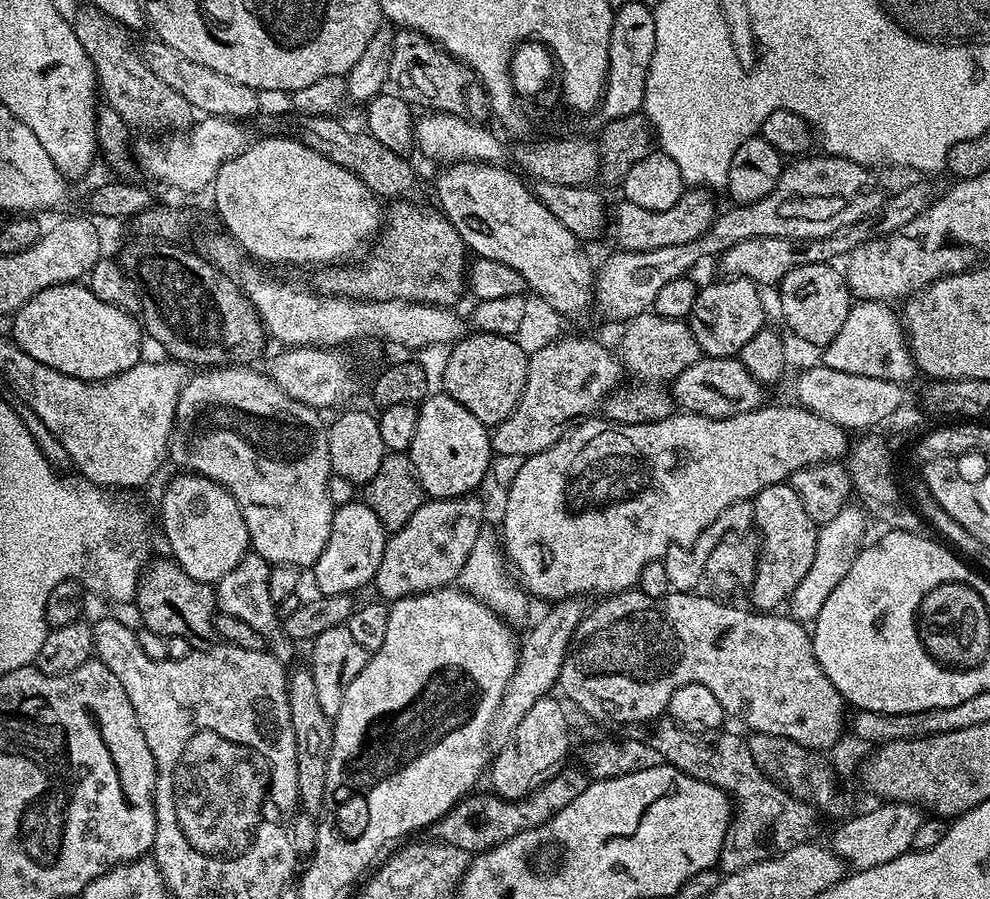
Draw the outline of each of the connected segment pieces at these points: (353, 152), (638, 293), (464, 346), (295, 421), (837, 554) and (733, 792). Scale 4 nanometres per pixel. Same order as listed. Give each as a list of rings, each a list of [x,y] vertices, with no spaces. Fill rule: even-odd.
[[[285,110],[278,114],[259,113],[254,123],[260,128],[261,135],[291,136],[310,146],[318,154],[330,158],[338,166],[350,170],[367,186],[377,197],[392,196],[388,198],[404,198],[408,191],[416,184],[416,172],[407,163],[405,157],[394,154],[387,146],[382,146],[378,138],[374,138],[367,130],[351,132],[344,124],[336,121],[335,115],[331,116],[301,116],[299,112]]]
[[[805,154],[793,159],[785,167],[784,173],[778,178],[778,186],[753,204],[732,206],[729,212],[721,211],[712,224],[694,242],[686,242],[682,246],[662,246],[662,250],[646,250],[645,252],[613,251],[613,256],[604,260],[604,265],[599,265],[594,276],[594,304],[600,307],[600,312],[608,320],[620,320],[627,322],[633,316],[642,314],[651,309],[654,298],[658,298],[658,290],[666,286],[679,276],[687,276],[693,270],[699,260],[707,256],[719,257],[727,248],[742,242],[746,238],[758,238],[759,236],[773,236],[774,238],[822,238],[826,234],[834,234],[834,230],[842,230],[842,226],[850,226],[870,214],[874,214],[882,206],[886,199],[886,192],[880,189],[876,176],[871,167],[859,164],[853,160],[847,160],[841,156],[819,154],[812,156]]]
[[[476,332],[465,335],[447,349],[443,391],[454,398],[454,402],[466,406],[466,410],[486,426],[495,426],[510,418],[514,406],[518,406],[518,398],[522,398],[529,353],[524,352],[518,341],[511,336]]]
[[[216,366],[211,370],[197,371],[200,372],[197,376],[189,375],[185,379],[184,389],[181,390],[176,403],[176,417],[174,418],[172,433],[168,439],[167,459],[173,460],[180,467],[177,469],[183,470],[185,473],[217,480],[232,495],[234,502],[238,502],[238,506],[242,510],[242,518],[248,527],[250,548],[255,555],[267,560],[269,565],[292,564],[295,568],[301,570],[311,569],[318,562],[322,550],[326,550],[326,538],[330,538],[330,526],[332,525],[332,513],[334,511],[328,493],[328,477],[333,475],[333,471],[330,466],[326,420],[320,417],[323,415],[317,409],[290,398],[290,394],[286,394],[286,390],[282,390],[282,386],[275,384],[263,371],[255,372],[252,368],[255,367]]]
[[[855,507],[844,508],[838,514],[834,514],[834,518],[830,518],[830,522],[819,525],[818,546],[814,550],[814,562],[810,565],[810,570],[806,570],[806,578],[802,578],[802,582],[798,582],[798,586],[786,604],[792,619],[801,622],[816,621],[822,610],[822,602],[826,602],[826,598],[830,598],[830,590],[834,590],[834,586],[838,586],[838,582],[842,582],[842,578],[846,578],[852,565],[852,559],[857,553],[858,543],[856,544],[856,541],[861,538],[864,520],[866,521],[865,513],[859,507],[856,507],[857,509]]]
[[[714,728],[714,736],[708,736],[704,744],[696,746],[696,777],[702,782],[710,782],[718,786],[723,792],[728,793],[733,805],[734,815],[728,821],[726,838],[720,851],[718,868],[721,873],[737,872],[746,866],[754,866],[763,860],[769,860],[771,856],[779,856],[780,853],[790,850],[794,846],[802,846],[815,841],[817,809],[799,796],[792,796],[785,787],[781,787],[775,781],[766,776],[754,764],[750,756],[747,739],[742,735],[735,736],[732,732],[725,732],[720,728]]]

